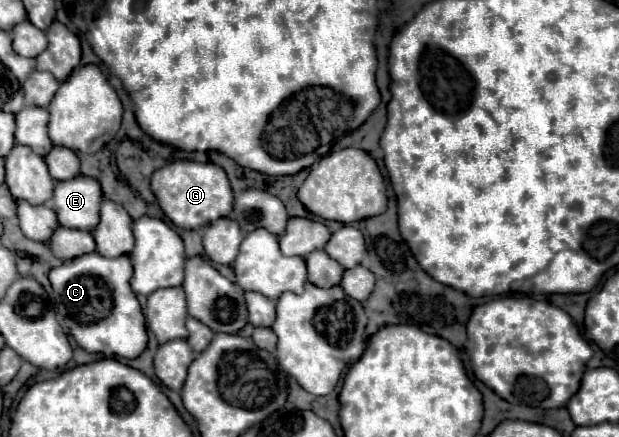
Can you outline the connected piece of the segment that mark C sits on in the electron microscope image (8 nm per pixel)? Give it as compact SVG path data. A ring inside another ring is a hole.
M96 251L90 255L82 255L78 259L64 261L62 265L54 267L48 275L52 285L52 301L56 305L56 311L62 317L62 323L70 329L74 341L88 353L102 353L104 357L124 357L124 359L136 359L146 349L146 325L144 315L140 309L140 303L136 295L130 289L130 277L132 277L132 263L128 255L122 257L102 257Z

